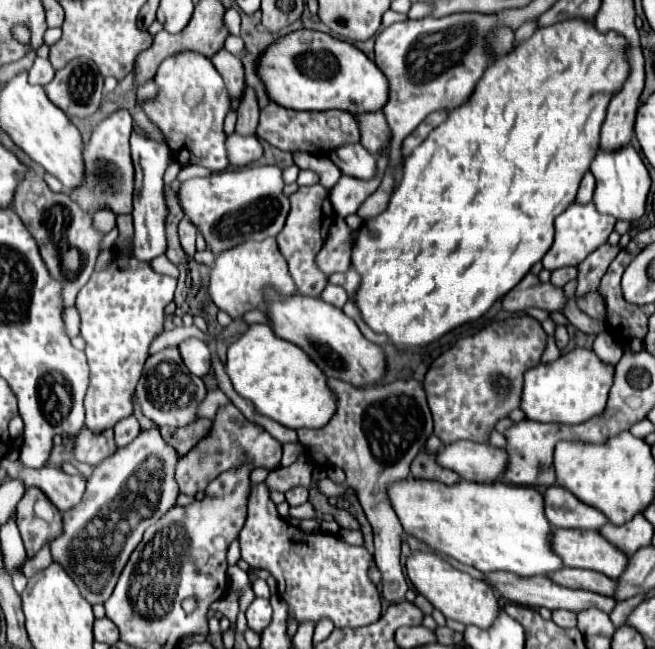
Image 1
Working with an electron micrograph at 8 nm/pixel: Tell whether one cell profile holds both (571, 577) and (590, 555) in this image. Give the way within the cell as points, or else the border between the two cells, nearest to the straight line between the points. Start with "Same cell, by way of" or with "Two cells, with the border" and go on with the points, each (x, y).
Two cells, with the border (565, 567), (591, 570), (609, 576), (610, 578), (617, 579)

